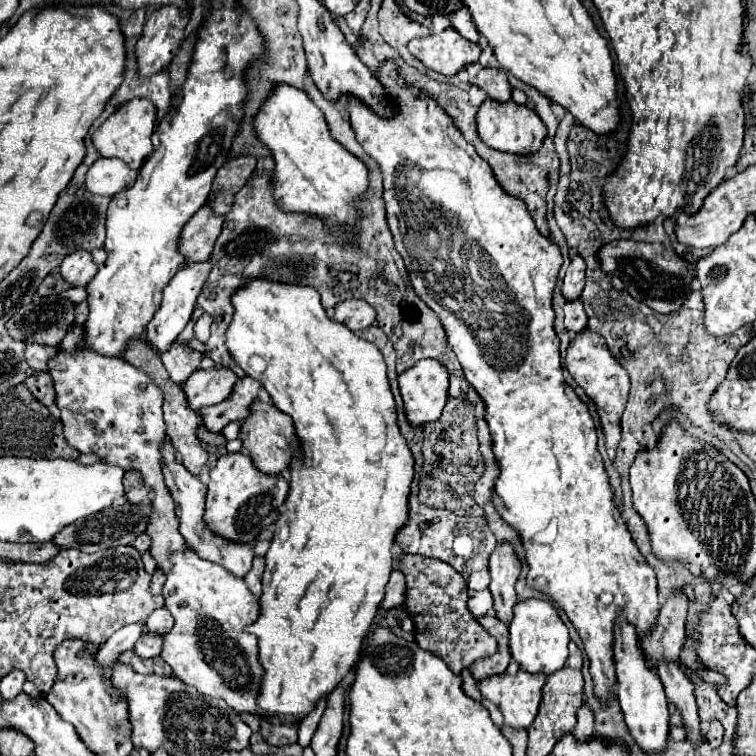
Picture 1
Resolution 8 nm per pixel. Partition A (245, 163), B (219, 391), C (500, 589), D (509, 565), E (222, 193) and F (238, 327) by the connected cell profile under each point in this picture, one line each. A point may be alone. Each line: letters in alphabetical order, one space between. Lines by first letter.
A E
B
C D
F

